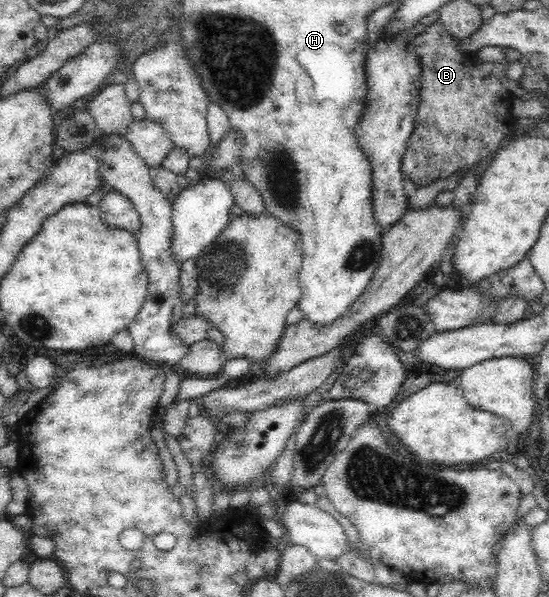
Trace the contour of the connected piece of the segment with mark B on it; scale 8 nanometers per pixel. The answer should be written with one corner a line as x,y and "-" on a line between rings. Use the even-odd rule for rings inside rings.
439,21
417,36
417,45
413,51
420,58
420,105
407,150
402,156
401,171
416,186
427,186
435,180
450,177
461,168
474,168
452,191
452,205
467,211
482,172
491,164
491,158
500,148
501,140
509,141
510,136
519,135
514,129
517,122
510,112
513,95
501,83
503,70
497,66
493,68
493,63
483,62
479,62
479,68
475,68
475,60
469,62
469,58
461,54
457,40
444,30
-
487,78
489,94
477,96
487,90

